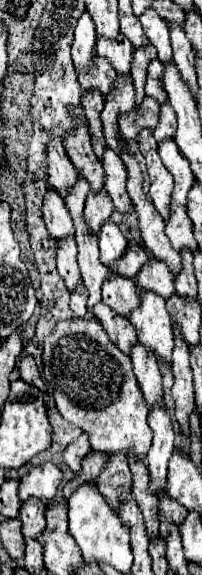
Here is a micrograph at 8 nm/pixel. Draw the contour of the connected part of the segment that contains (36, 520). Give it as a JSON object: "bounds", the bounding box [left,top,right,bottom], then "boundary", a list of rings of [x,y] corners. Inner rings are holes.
{"bounds":[19,498,47,538],"boundary":[[[29,498],[27,502],[23,502],[19,518],[23,522],[25,538],[41,538],[41,532],[45,530],[45,508],[47,504],[37,498]]]}

